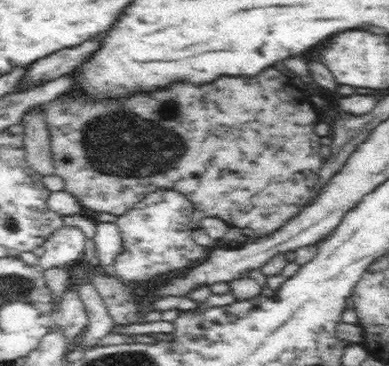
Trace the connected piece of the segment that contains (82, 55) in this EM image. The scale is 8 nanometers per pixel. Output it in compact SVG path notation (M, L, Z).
M103 37L96 41L84 41L84 45L72 47L72 49L62 49L60 52L52 53L48 57L44 57L36 62L33 62L27 67L25 80L22 80L18 87L43 82L52 81L62 75L74 72L77 67L80 67L94 57L94 53L98 53L102 49Z

